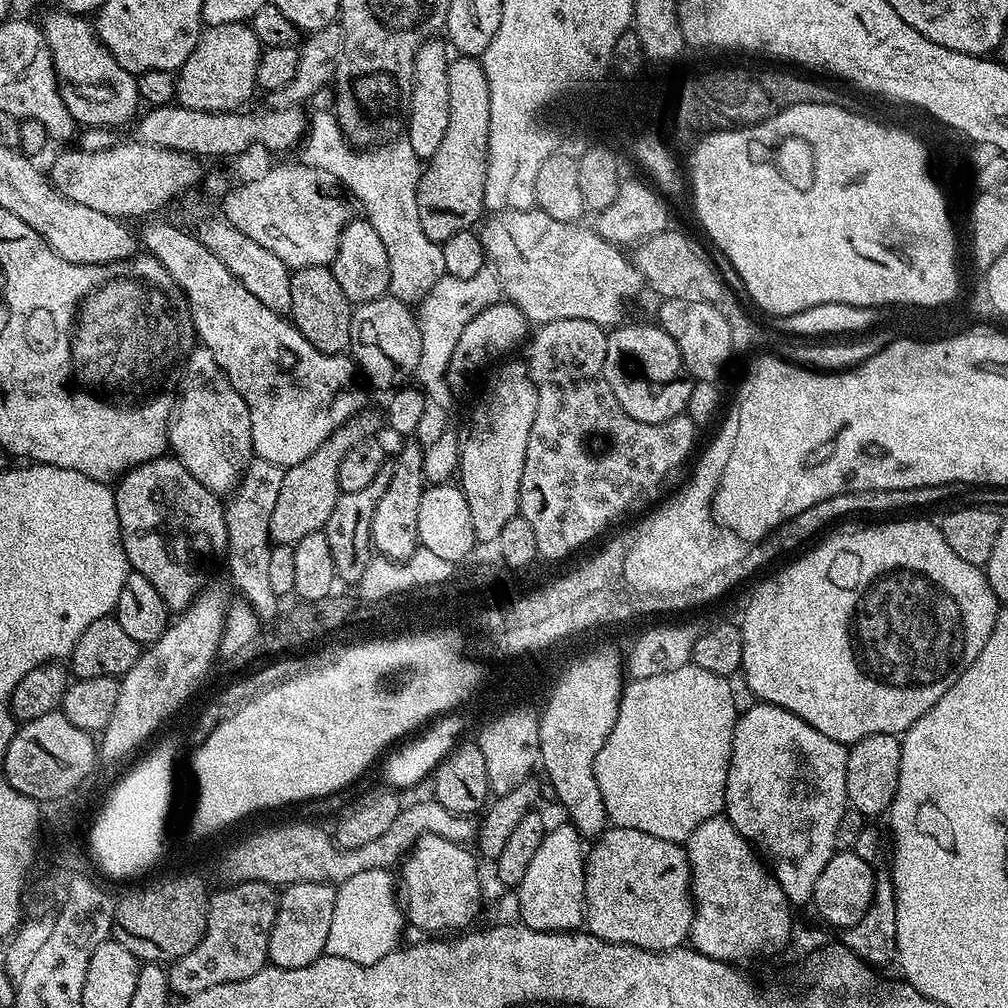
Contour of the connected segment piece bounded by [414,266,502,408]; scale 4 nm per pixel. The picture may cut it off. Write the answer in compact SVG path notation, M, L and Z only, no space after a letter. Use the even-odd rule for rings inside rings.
M485 266L469 280L443 275L418 303L415 313L418 334L422 334L422 354L418 358L414 380L435 407L437 404L440 408L448 408L452 404L454 389L448 383L448 367L450 358L454 358L454 346L458 346L458 338L462 338L462 330L466 330L466 322L497 303L501 296L500 281L491 267Z

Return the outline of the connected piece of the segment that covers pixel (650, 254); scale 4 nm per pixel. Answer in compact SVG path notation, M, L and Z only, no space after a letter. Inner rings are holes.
M665 230L654 234L649 240L635 245L630 259L636 269L644 275L644 283L664 300L685 300L716 304L724 296L724 280L710 257L696 240L680 232Z

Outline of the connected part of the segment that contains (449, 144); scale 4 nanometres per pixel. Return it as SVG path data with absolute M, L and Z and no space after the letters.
M457 55L449 63L448 77L450 126L446 126L442 146L438 146L438 150L423 165L417 188L422 231L426 238L441 246L454 238L454 234L465 231L469 226L479 225L485 215L484 187L490 126L490 86L486 82L483 63L474 56Z

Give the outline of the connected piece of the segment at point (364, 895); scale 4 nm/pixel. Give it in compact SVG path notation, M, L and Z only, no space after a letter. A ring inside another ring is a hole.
M387 871L363 872L339 885L336 901L334 902L334 916L330 922L330 934L326 938L325 953L338 958L350 958L350 962L378 962L387 952L396 951L402 940L402 908L398 903L398 892L388 888Z

